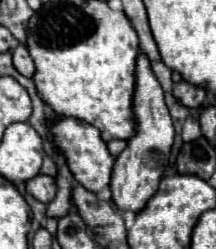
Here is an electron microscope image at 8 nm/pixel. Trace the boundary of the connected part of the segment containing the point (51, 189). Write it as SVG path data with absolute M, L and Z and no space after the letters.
M37 175L37 177L29 179L25 189L29 195L33 195L41 203L51 203L55 199L55 193L57 193L55 179L47 177L47 175Z

